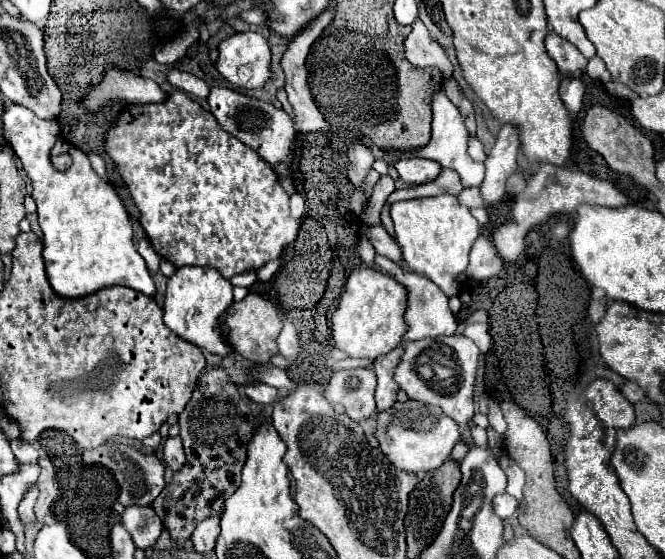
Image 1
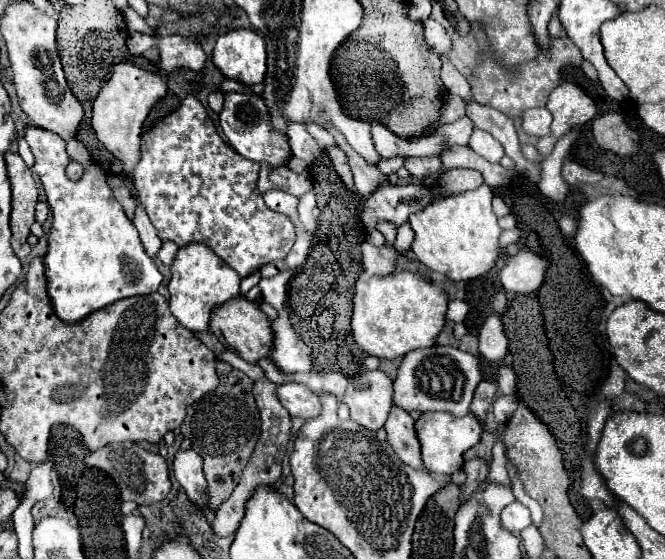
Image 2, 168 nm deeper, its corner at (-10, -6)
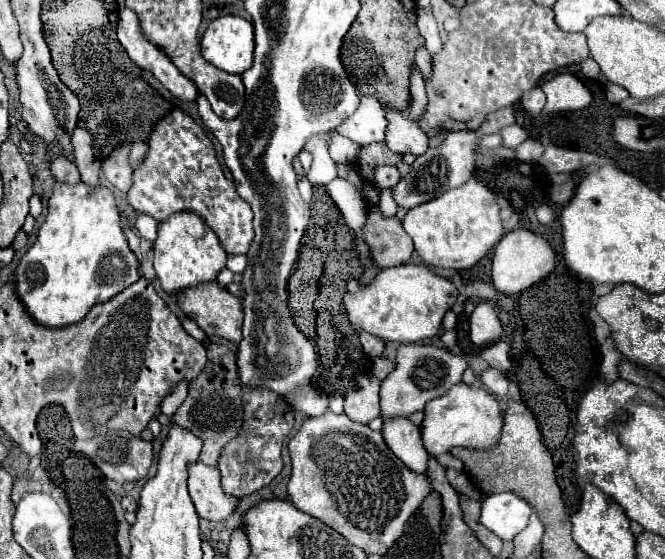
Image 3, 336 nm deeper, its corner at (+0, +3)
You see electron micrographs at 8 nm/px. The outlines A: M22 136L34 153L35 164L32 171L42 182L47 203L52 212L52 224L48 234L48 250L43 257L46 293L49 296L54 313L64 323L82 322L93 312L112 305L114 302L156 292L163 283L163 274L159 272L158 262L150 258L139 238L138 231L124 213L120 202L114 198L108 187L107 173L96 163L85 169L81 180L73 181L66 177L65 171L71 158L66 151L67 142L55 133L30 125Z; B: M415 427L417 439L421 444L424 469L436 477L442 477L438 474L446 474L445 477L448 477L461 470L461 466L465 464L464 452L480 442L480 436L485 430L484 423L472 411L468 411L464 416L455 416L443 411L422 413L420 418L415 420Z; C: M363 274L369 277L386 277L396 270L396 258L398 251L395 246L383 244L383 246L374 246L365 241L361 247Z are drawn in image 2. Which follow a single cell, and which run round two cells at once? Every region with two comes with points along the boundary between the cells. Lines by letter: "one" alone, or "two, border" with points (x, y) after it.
A: one
B: one
C: one

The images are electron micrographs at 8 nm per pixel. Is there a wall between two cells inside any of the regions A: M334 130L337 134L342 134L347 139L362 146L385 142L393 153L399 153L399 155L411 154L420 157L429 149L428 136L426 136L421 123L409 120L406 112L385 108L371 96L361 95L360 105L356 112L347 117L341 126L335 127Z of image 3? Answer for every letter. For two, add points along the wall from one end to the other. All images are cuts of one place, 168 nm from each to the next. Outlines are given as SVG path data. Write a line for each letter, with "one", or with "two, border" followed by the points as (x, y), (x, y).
A: two, border (385, 108), (386, 125), (385, 141)

